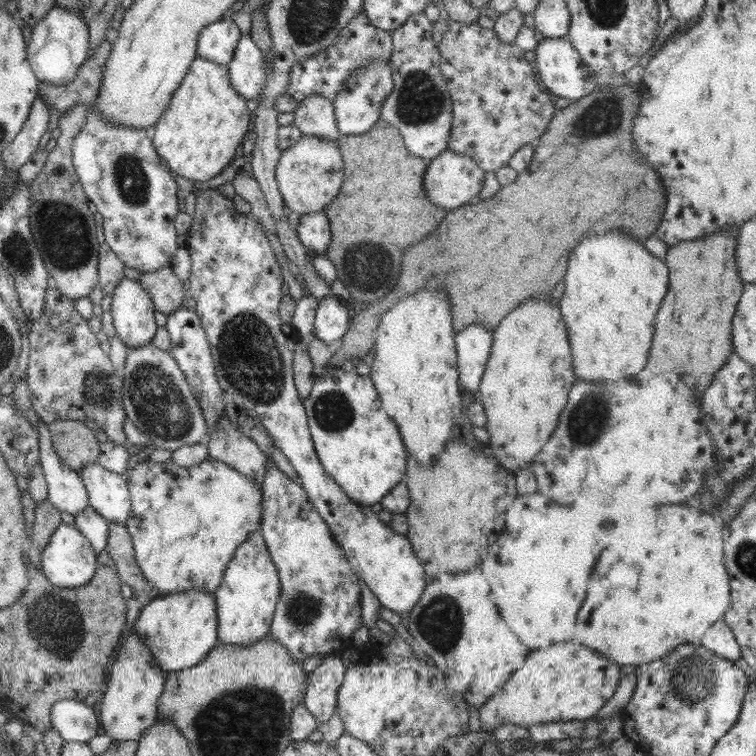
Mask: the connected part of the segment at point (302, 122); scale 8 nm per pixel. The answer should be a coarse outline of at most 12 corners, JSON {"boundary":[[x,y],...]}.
{"boundary":[[311,94],[298,103],[302,135],[336,141],[333,102]]}

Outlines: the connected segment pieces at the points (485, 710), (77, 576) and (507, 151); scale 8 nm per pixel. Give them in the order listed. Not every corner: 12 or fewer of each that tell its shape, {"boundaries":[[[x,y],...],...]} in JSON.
{"boundaries":[[[582,644],[532,651],[479,707],[481,731],[586,721],[614,661]],[[60,523],[41,554],[53,585],[84,586],[97,552],[72,525]],[[448,20],[448,150],[485,172],[540,140],[555,97],[525,50]]]}

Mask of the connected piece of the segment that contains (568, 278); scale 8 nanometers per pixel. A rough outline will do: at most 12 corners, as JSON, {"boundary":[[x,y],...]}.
{"boundary":[[632,232],[574,248],[559,309],[576,378],[648,362],[665,261]]}

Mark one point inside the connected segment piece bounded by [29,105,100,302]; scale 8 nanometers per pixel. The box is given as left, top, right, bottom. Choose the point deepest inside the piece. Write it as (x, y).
(64, 229)

